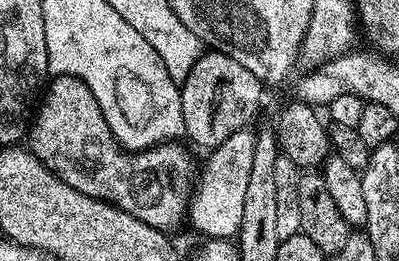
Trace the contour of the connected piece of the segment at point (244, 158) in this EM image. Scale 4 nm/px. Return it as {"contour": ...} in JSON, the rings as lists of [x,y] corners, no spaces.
{"contour":[[[245,128],[234,132],[234,136],[222,140],[207,155],[204,171],[199,171],[194,186],[187,217],[192,226],[205,239],[232,240],[239,235],[242,224],[242,207],[246,205],[246,184],[250,181],[250,168],[254,168],[254,144],[256,134]]]}

